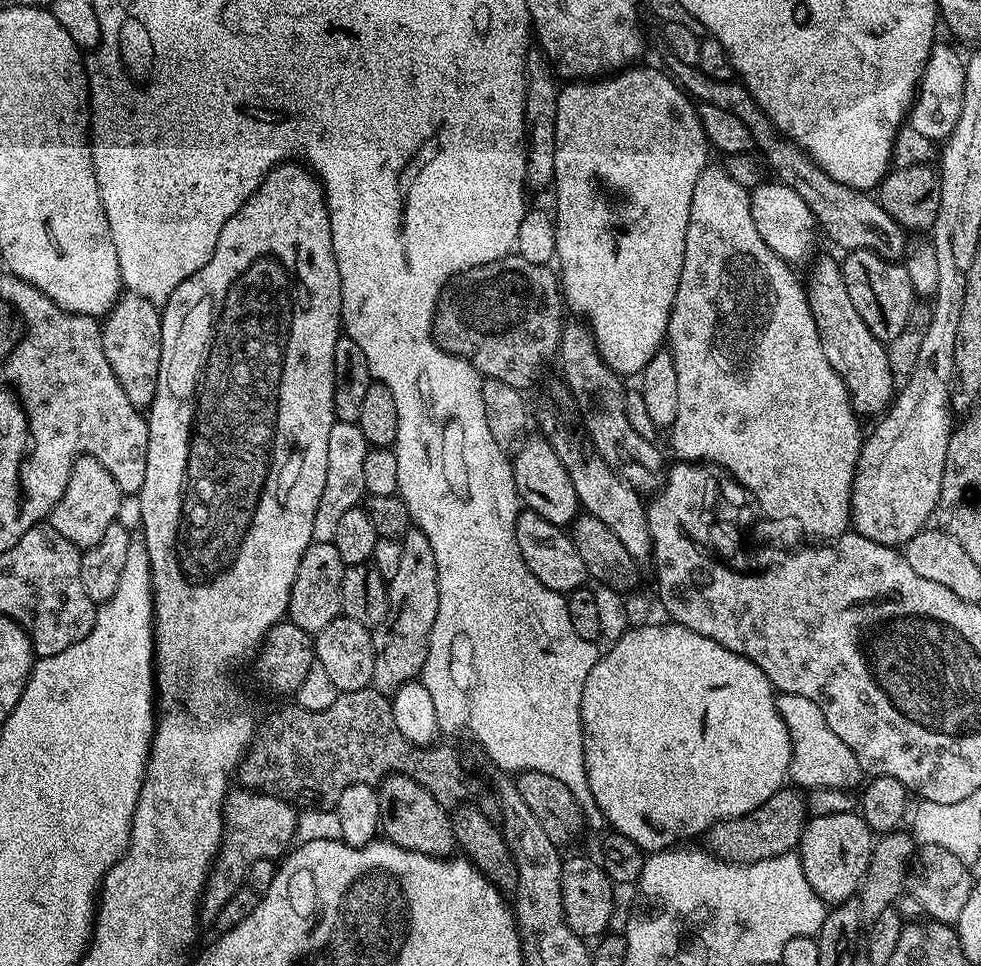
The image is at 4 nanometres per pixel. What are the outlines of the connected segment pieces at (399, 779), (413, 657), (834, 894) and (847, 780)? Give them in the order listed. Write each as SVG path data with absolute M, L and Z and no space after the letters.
M390 775L377 787L381 831L385 839L403 849L449 857L456 848L451 815L420 783L406 775Z
M413 526L406 535L400 537L399 542L402 546L402 555L398 571L394 574L394 578L386 582L388 586L386 618L382 618L382 622L371 629L374 646L372 684L379 692L385 694L398 691L403 684L417 679L423 673L430 630L434 626L434 618L438 618L438 562L434 562L434 549L430 547L430 538L426 538L426 534L422 534L420 528Z
M859 811L846 814L812 816L804 827L798 845L798 855L806 874L806 882L816 891L825 904L835 906L851 901L860 891L870 854L874 833Z
M785 692L777 695L776 709L778 714L782 714L782 722L786 722L790 730L792 764L788 767L788 774L793 785L804 790L814 788L852 790L857 787L856 783L857 785L861 783L862 773L858 758L854 758L850 746L846 746L846 742L842 742L842 738L838 738L834 730L830 730L830 722L826 722L826 714L822 714L822 710L818 710L818 706L810 702L810 698L802 698L802 694Z

